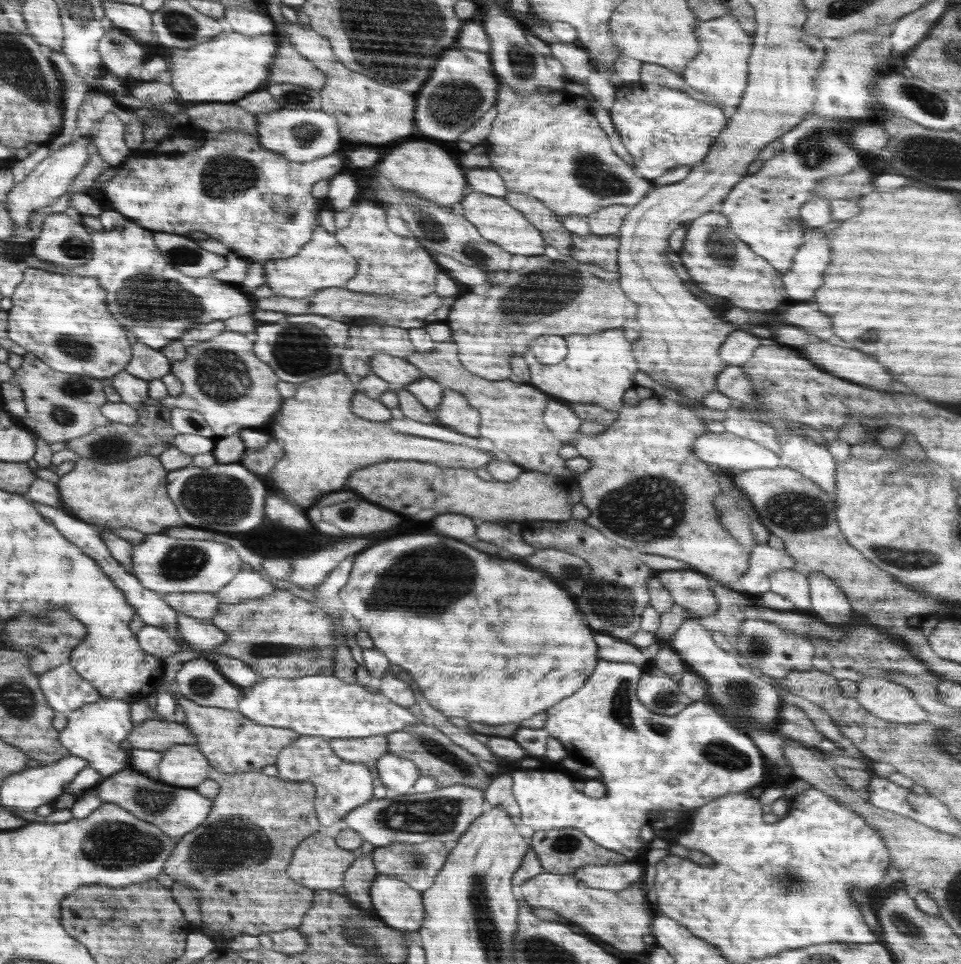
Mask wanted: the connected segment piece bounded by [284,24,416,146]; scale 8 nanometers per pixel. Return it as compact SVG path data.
M286 24L284 36L290 40L304 58L308 58L318 70L326 76L325 87L319 91L321 109L331 114L336 119L341 139L352 146L360 144L388 144L402 142L414 126L414 110L416 94L404 92L389 86L386 82L366 78L362 74L356 74L348 70L343 62L340 62L334 51L330 48L330 42L312 32L302 30L298 24Z

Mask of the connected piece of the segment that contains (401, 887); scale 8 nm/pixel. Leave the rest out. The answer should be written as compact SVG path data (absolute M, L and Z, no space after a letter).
M377 874L370 887L375 915L398 931L417 931L424 920L421 894L397 877Z

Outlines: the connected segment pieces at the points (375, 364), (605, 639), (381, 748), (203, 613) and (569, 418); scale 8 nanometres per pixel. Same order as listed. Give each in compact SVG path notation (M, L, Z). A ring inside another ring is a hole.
M376 354L372 358L372 373L392 382L392 386L410 384L423 376L423 373L414 364L410 364L402 358L396 358L396 356L388 356L388 354Z
M598 634L594 636L594 642L598 644L598 656L602 660L610 660L610 662L629 662L639 666L640 668L646 668L650 663L648 660L656 654L658 646L654 643L654 646L648 646L648 648L636 648L636 646L630 646L626 642L620 642L618 638L612 638L608 634Z
M385 735L364 738L329 739L330 748L346 762L374 764L383 754L388 753Z
M168 592L162 597L177 612L200 621L213 620L221 603L214 593Z
M548 400L543 411L543 421L563 445L573 445L573 440L580 434L581 418L558 400Z

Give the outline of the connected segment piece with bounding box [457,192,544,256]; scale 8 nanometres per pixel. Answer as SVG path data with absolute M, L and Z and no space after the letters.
M470 193L464 195L462 202L457 208L462 212L463 217L471 222L478 232L490 242L501 246L507 253L522 256L538 256L544 252L544 242L540 232L532 226L532 223L524 218L513 206L506 204L505 197L493 197L489 194Z

